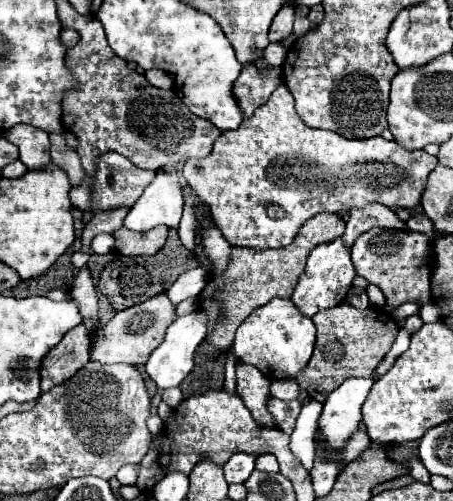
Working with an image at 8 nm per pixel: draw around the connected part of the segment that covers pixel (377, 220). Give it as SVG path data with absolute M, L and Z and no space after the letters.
M371 203L363 209L353 209L349 213L349 221L347 221L347 229L343 233L343 241L347 245L353 245L355 239L373 229L373 227L385 227L385 229L399 229L399 231L407 231L407 225L389 209L383 207L379 203Z

